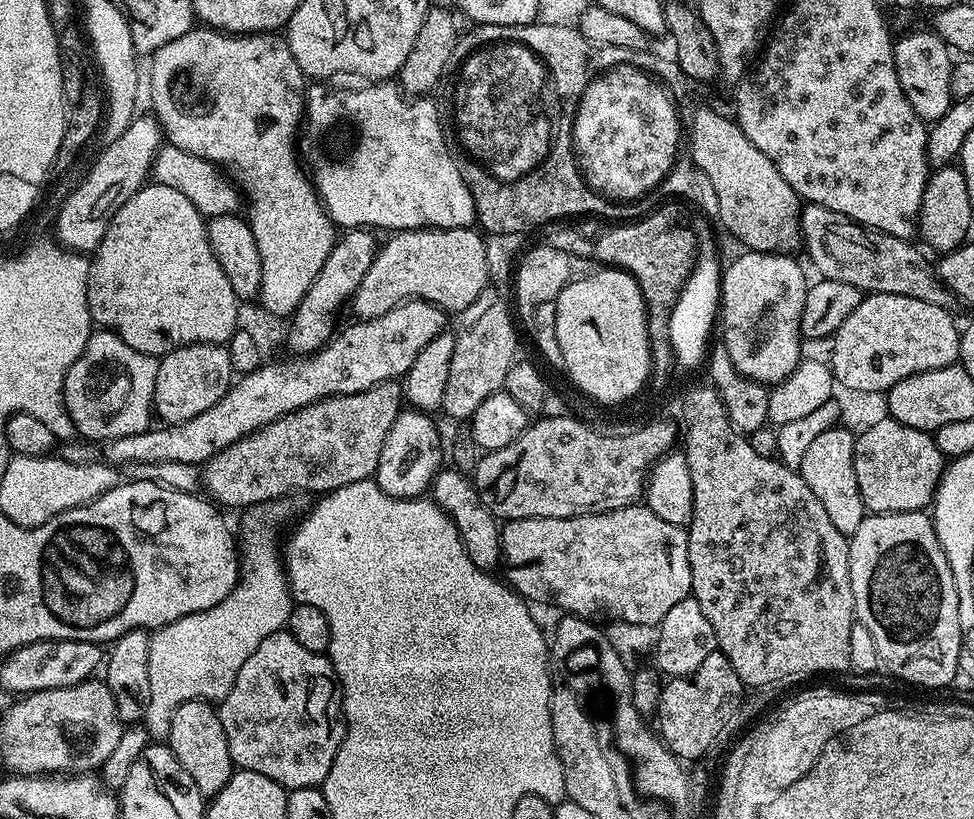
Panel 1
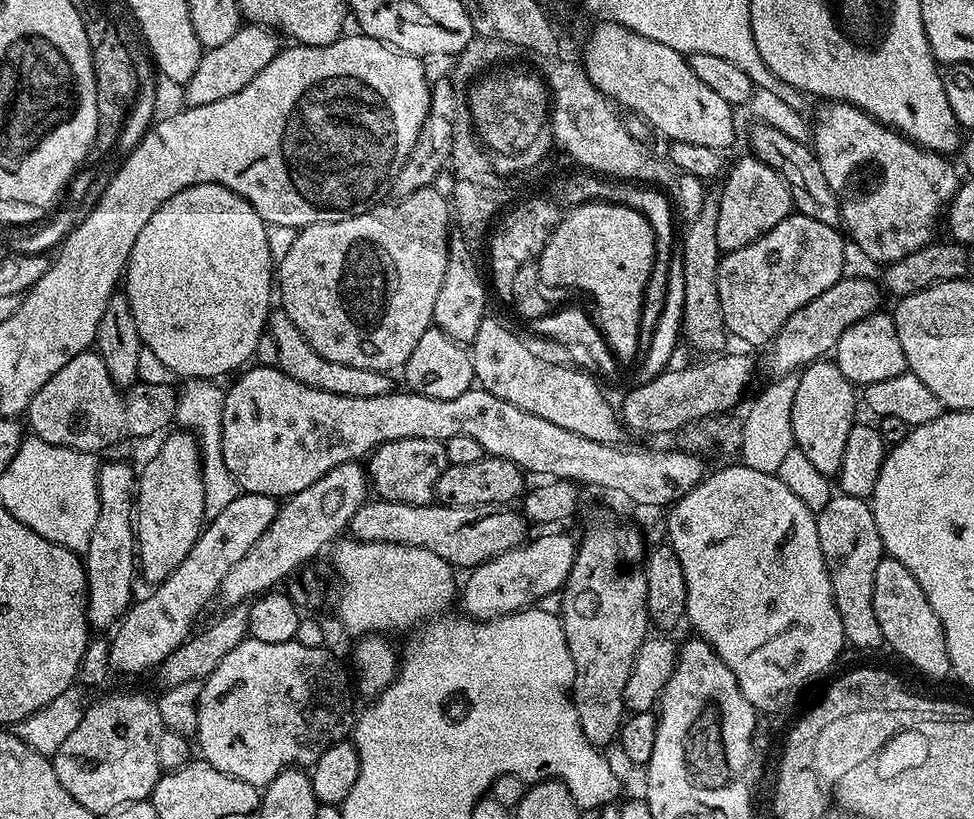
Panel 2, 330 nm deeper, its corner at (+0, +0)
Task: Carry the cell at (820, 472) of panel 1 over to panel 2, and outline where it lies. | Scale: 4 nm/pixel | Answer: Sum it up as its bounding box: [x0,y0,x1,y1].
[790,358,858,478]

